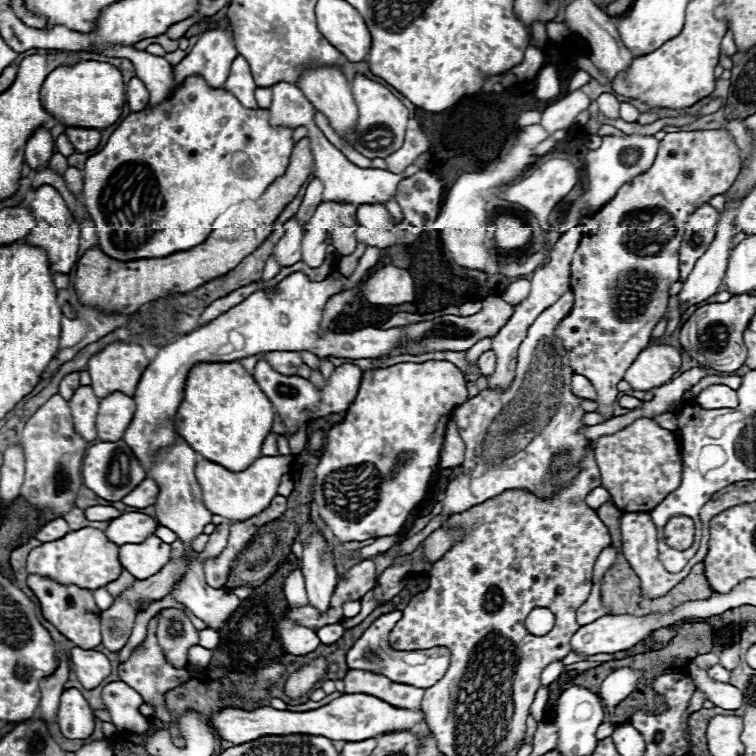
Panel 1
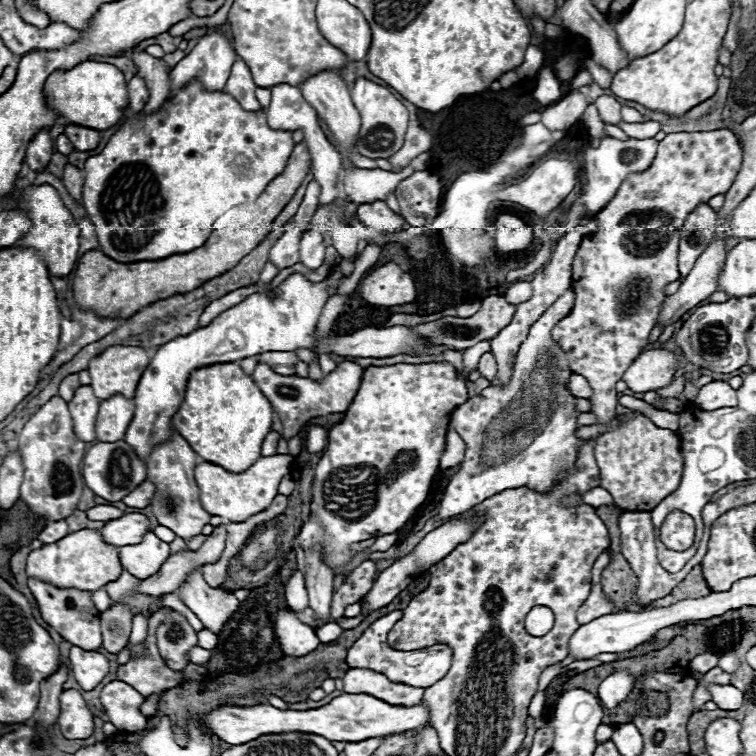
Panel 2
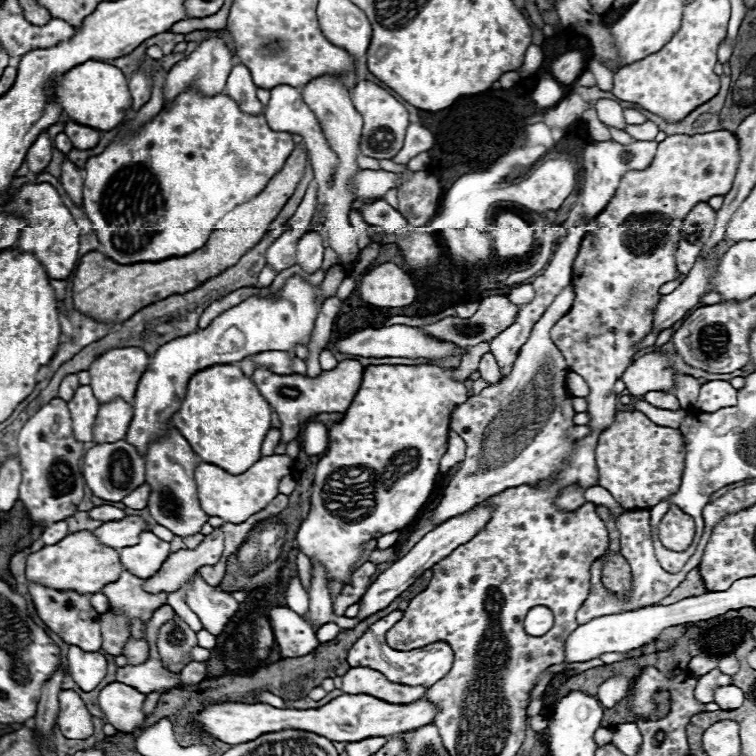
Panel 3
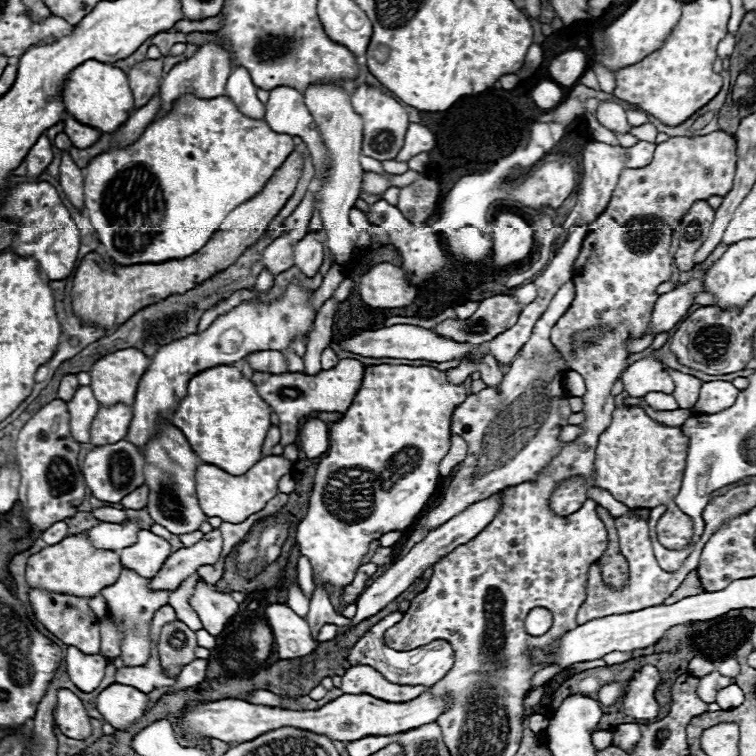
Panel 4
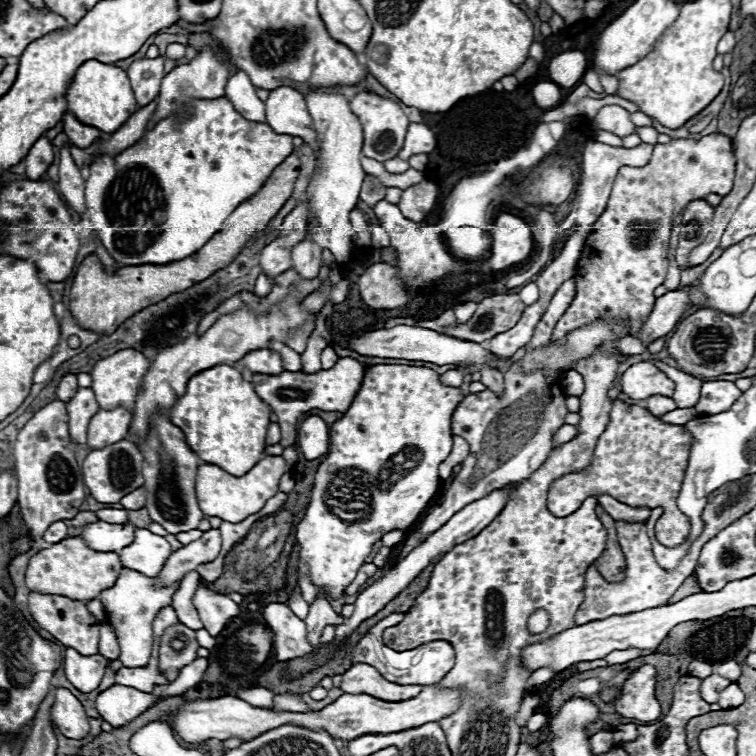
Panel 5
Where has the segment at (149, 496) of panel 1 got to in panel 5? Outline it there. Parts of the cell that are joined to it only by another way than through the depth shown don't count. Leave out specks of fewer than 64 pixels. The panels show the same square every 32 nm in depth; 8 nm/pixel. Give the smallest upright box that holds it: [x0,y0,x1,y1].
[120,486,146,510]

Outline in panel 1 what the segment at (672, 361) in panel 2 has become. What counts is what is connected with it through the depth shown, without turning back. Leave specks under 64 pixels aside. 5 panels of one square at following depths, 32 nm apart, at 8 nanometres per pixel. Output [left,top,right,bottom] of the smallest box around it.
[624,344,682,390]

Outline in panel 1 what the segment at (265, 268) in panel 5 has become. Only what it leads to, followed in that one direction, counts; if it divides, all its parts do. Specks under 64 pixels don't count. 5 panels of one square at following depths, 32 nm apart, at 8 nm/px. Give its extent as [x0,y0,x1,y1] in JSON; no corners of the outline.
[272,218,306,266]

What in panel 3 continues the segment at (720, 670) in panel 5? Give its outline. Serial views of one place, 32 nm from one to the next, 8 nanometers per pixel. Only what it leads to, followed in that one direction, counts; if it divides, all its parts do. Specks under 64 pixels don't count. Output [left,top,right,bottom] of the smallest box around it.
[718,654,738,676]

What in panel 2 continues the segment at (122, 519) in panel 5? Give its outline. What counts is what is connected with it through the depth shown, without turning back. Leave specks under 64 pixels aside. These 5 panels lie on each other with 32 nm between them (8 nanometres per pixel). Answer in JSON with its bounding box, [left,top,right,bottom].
[86,506,124,522]

